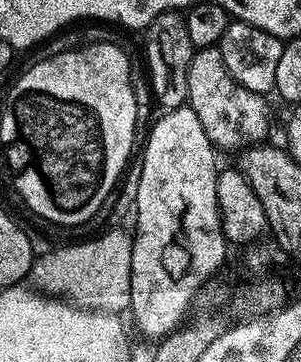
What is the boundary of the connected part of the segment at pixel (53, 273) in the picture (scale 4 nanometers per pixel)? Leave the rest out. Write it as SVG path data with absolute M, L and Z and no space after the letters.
M122 228L106 232L88 243L69 243L58 246L58 249L39 255L31 268L31 279L41 291L52 296L63 296L83 308L90 308L94 311L123 313L130 307L131 302L131 246L133 239L131 235Z

